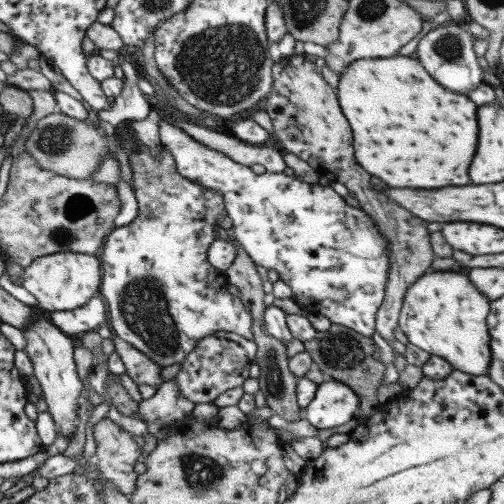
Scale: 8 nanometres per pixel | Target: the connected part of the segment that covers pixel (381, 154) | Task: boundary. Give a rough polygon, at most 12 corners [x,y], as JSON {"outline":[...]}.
{"outline":[[417,58],[352,62],[338,100],[390,188],[470,184],[478,106]]}

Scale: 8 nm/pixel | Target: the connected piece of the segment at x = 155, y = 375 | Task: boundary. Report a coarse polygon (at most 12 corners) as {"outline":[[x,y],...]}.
{"outline":[[119,336],[115,351],[136,384],[161,386],[162,365]]}

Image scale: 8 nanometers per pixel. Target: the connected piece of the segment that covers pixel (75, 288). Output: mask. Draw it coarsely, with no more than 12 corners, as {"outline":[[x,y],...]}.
{"outline":[[98,255],[34,259],[21,285],[53,313],[98,294]]}

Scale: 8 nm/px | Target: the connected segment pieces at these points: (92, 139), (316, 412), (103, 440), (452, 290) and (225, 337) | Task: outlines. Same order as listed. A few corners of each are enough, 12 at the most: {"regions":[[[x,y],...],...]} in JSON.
{"regions":[[[58,112],[23,149],[42,168],[90,179],[109,154],[96,127]],[[326,377],[303,410],[318,430],[346,424],[359,396]],[[108,417],[94,424],[98,470],[130,496],[141,441]],[[456,271],[405,292],[408,342],[487,375],[490,299]],[[218,331],[175,376],[182,396],[212,403],[249,378],[257,344]]]}

